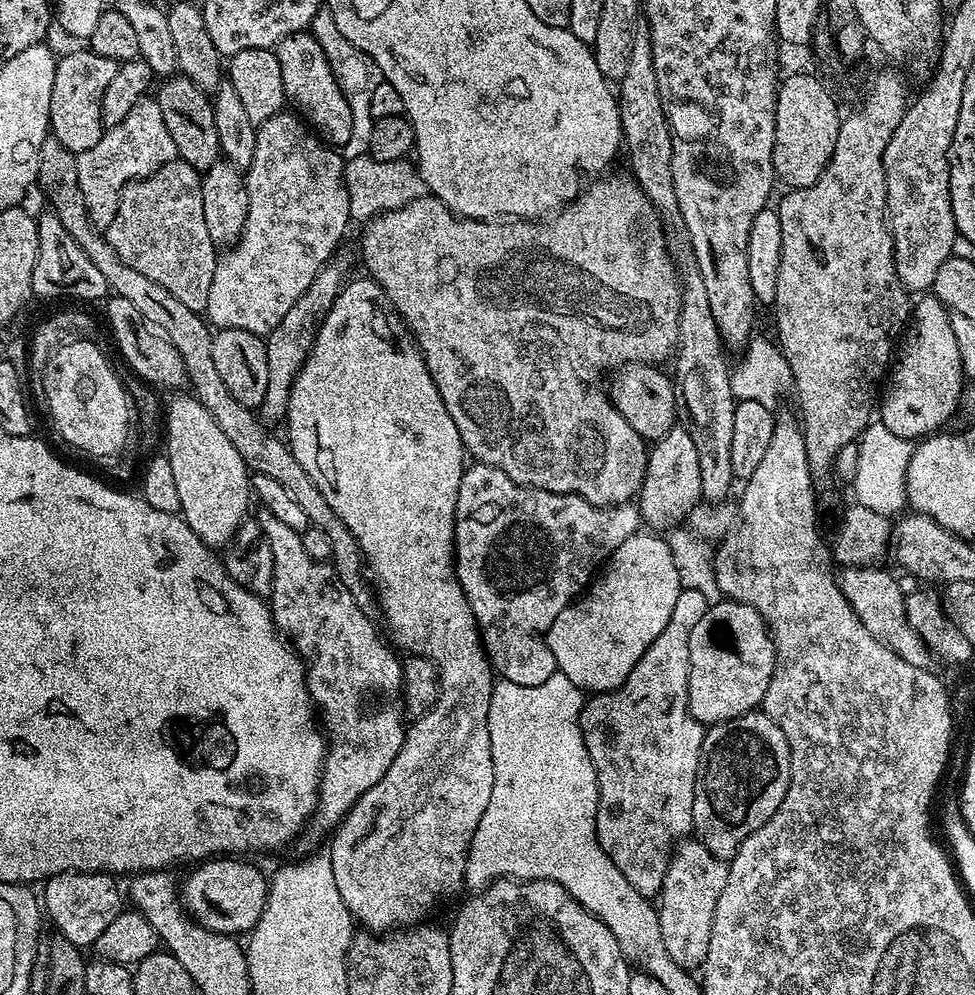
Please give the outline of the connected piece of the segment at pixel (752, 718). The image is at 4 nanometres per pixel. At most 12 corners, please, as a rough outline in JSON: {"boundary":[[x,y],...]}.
{"boundary":[[762,710],[704,733],[692,826],[728,862],[782,806],[786,734]]}

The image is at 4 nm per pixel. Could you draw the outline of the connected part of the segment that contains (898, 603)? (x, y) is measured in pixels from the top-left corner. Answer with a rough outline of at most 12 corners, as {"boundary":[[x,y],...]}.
{"boundary":[[880,566],[845,567],[842,594],[866,630],[931,669],[906,622],[905,589]]}

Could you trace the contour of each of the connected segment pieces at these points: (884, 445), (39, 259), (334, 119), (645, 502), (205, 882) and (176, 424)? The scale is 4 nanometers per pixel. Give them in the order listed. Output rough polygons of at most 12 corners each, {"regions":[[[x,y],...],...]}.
{"regions":[[[880,422],[858,437],[855,503],[889,518],[906,508],[914,447]],[[55,214],[36,221],[32,296],[100,300],[98,266]],[[307,31],[276,45],[285,101],[329,145],[350,106]],[[685,428],[648,449],[641,521],[674,527],[701,503],[698,449]],[[209,858],[182,884],[206,930],[239,937],[269,881],[244,858]],[[195,395],[166,404],[179,515],[220,550],[250,473]]]}

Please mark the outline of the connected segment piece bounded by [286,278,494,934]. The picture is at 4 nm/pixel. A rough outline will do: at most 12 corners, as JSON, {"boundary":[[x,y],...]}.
{"boundary":[[375,280],[319,321],[288,449],[440,693],[326,855],[352,919],[464,888],[491,659],[464,443]]}

